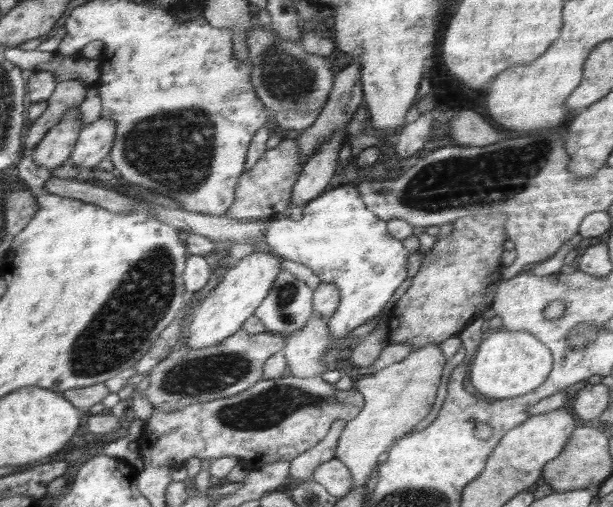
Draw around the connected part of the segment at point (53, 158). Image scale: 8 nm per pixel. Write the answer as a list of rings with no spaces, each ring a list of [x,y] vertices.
[[[79,106],[69,108],[56,126],[46,133],[37,148],[29,154],[37,165],[52,170],[72,154],[82,127]]]

